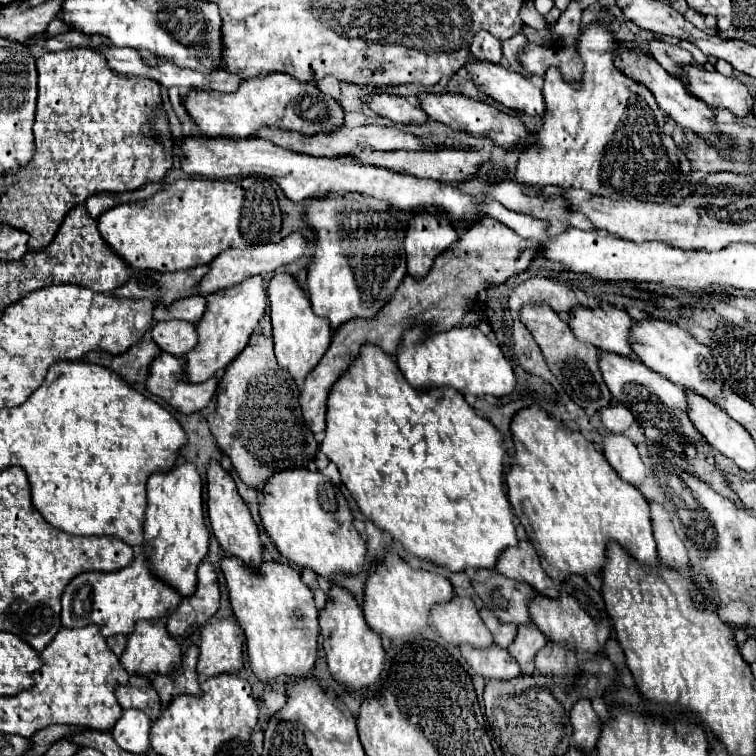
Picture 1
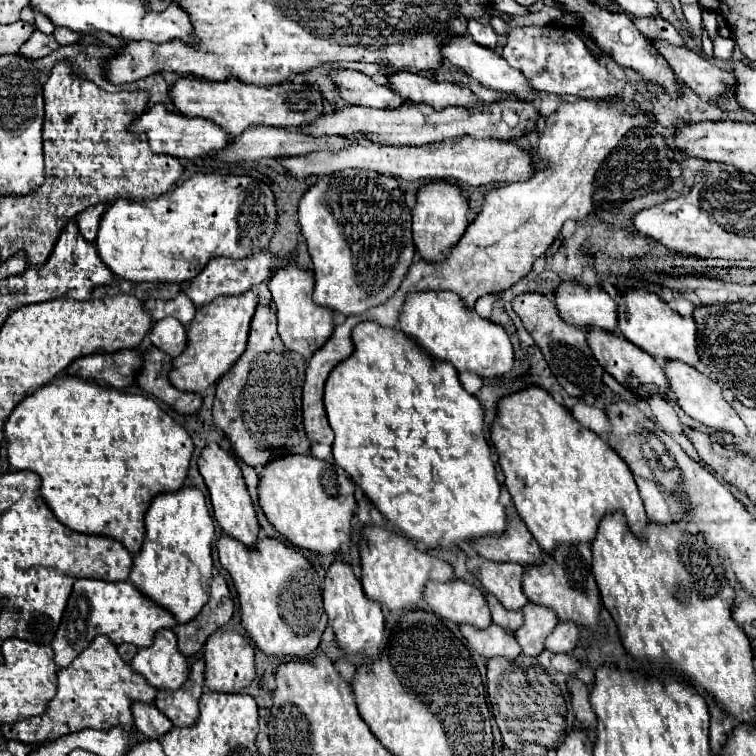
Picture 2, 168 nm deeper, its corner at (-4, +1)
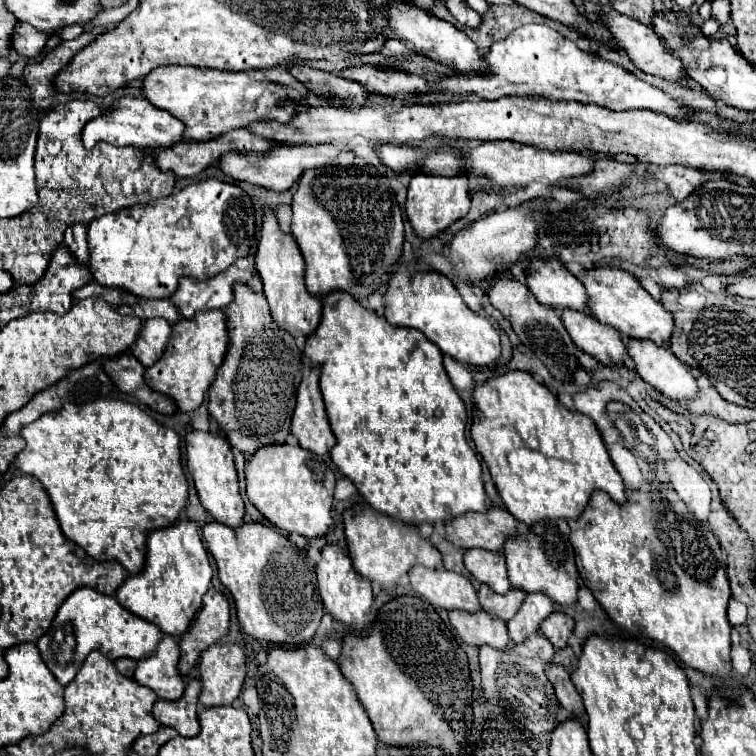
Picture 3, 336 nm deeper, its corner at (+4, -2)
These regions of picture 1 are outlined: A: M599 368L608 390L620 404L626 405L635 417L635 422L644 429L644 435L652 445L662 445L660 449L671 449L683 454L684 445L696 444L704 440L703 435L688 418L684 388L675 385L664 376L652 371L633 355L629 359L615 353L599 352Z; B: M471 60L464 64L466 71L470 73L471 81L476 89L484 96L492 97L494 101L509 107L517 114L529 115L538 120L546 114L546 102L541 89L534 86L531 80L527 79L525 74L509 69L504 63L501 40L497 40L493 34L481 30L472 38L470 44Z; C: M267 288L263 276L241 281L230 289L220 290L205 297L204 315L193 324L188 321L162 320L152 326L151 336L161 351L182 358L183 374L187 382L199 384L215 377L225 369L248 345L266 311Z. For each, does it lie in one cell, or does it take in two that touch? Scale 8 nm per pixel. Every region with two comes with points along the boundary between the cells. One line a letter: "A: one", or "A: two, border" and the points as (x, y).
A: one
B: two, border (472, 58), (488, 61), (503, 63)
C: two, border (195, 324), (194, 327), (198, 336), (197, 343), (180, 357)

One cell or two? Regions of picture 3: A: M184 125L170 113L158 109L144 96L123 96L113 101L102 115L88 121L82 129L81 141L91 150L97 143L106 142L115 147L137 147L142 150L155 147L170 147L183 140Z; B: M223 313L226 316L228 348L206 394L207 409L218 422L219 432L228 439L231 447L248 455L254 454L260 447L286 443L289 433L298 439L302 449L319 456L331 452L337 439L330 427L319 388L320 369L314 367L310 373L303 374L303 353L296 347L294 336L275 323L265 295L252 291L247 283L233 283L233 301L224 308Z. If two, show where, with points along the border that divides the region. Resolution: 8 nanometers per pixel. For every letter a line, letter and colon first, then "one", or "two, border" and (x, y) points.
A: one
B: two, border (303, 374), (296, 389), (296, 401), (289, 424), (291, 432)

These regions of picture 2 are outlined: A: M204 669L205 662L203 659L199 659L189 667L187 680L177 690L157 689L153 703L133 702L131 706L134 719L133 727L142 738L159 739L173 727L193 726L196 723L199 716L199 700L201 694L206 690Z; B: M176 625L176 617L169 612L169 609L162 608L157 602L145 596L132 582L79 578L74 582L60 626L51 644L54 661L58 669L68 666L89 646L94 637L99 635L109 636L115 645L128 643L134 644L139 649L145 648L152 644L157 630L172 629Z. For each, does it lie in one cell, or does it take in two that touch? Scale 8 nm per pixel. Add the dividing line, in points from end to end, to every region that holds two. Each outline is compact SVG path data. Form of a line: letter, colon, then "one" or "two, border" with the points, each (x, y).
A: two, border (153, 702), (171, 721), (173, 726)
B: one

